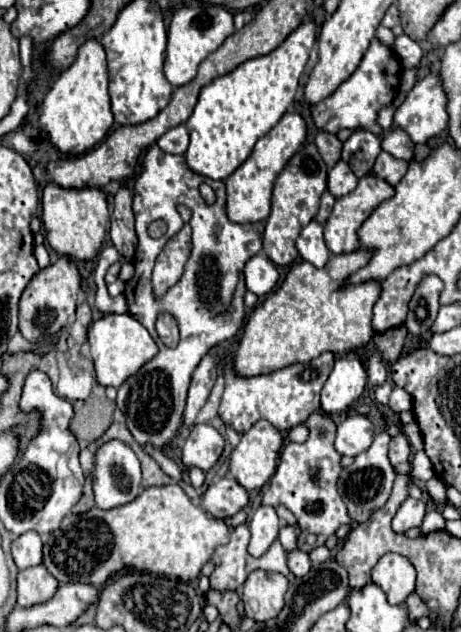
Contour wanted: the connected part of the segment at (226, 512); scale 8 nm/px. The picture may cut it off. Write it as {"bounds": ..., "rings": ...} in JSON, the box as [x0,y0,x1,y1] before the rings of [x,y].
{"bounds":[203,476,249,520],"rings":[[[233,476],[221,478],[219,482],[211,484],[203,494],[205,510],[219,520],[231,518],[239,510],[245,510],[247,504],[249,504],[249,494]]]}

